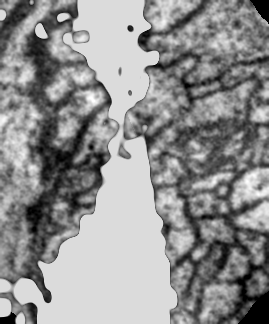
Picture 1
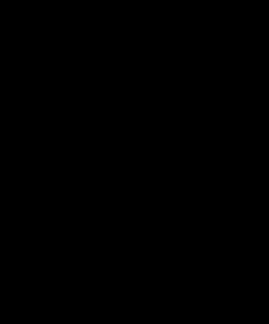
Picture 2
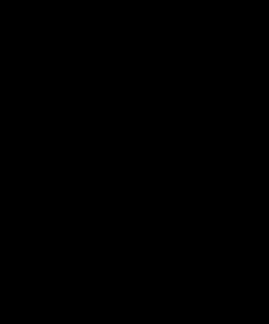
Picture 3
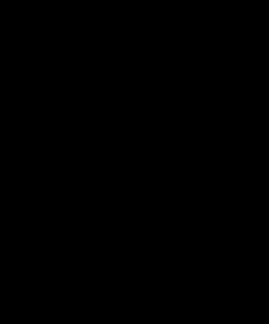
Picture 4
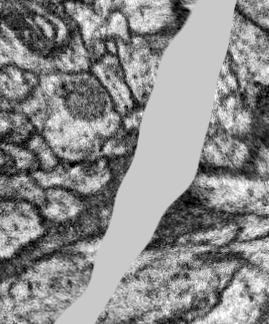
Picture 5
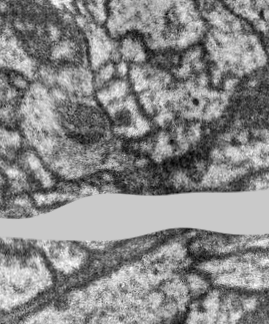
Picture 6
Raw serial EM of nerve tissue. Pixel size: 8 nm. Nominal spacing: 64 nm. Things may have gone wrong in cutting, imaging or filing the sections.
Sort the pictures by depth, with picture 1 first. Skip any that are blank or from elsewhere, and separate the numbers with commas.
1, 6, 5

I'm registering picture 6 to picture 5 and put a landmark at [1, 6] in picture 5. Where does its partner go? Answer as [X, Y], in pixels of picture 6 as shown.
[0, 6]

